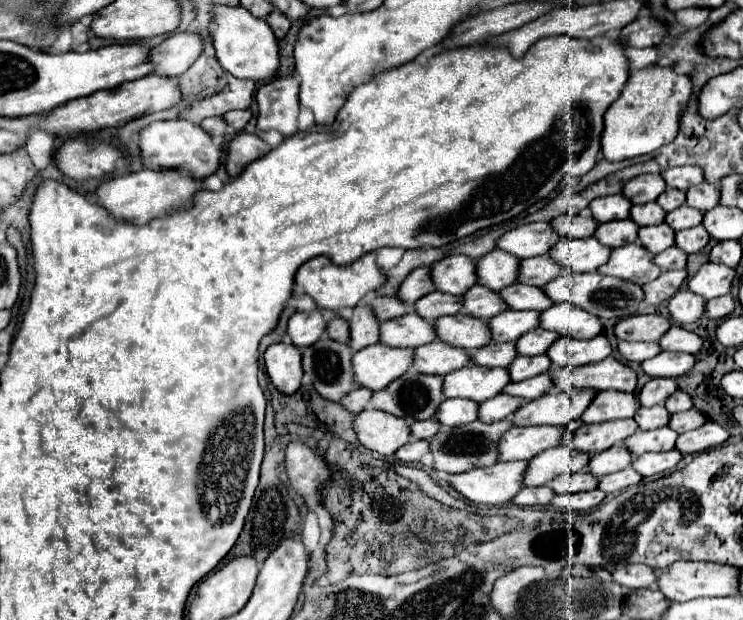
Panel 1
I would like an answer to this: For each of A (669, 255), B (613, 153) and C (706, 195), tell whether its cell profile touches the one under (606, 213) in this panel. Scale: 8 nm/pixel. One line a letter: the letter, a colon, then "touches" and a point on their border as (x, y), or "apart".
A: apart
B: apart
C: apart

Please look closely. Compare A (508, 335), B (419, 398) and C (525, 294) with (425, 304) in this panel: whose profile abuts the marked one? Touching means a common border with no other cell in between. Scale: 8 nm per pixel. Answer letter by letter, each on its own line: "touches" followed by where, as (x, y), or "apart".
A: apart
B: apart
C: apart

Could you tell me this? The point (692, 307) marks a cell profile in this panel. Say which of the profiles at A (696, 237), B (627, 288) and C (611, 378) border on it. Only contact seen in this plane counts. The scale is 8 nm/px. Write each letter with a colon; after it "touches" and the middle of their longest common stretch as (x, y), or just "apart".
A: apart
B: apart
C: apart

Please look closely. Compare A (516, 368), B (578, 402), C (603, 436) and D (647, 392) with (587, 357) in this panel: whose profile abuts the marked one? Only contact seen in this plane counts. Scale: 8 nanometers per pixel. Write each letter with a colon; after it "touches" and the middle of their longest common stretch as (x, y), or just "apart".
A: touches (550, 359)
B: apart
C: apart
D: apart

